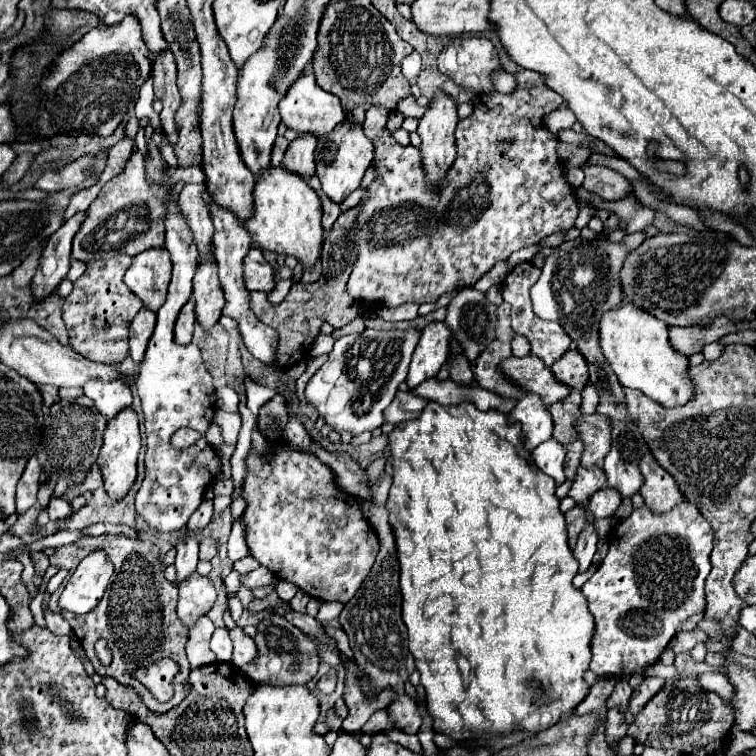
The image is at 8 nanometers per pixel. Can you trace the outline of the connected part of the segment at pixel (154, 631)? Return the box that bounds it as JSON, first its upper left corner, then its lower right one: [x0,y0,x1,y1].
[50,535,190,713]

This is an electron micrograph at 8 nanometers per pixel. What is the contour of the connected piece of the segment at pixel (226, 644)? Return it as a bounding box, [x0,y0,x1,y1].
[210,629,232,663]

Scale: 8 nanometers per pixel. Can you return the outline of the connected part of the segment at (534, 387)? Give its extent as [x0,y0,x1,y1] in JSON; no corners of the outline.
[500,355,570,407]

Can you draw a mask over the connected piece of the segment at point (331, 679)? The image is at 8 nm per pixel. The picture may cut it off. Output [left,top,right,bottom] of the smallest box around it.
[317,669,336,694]

